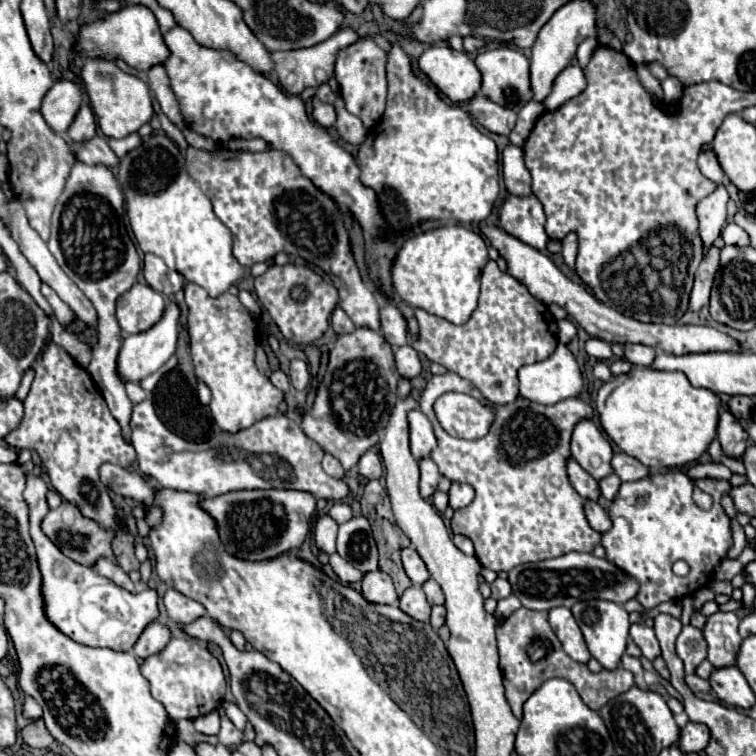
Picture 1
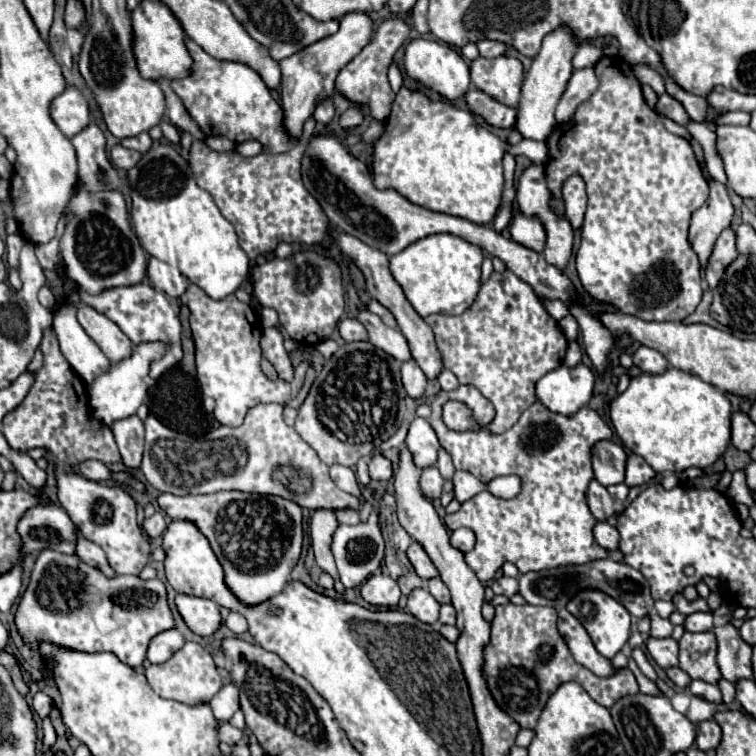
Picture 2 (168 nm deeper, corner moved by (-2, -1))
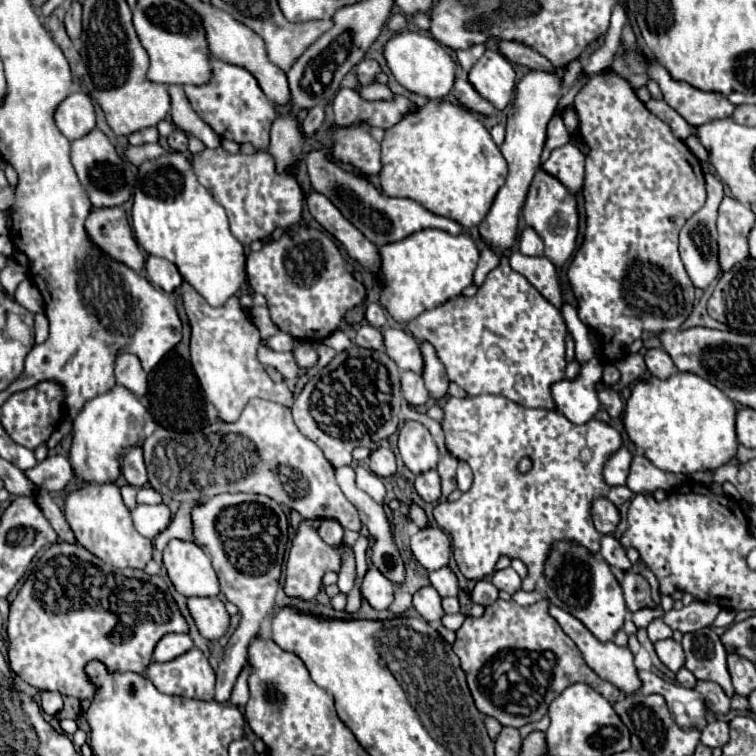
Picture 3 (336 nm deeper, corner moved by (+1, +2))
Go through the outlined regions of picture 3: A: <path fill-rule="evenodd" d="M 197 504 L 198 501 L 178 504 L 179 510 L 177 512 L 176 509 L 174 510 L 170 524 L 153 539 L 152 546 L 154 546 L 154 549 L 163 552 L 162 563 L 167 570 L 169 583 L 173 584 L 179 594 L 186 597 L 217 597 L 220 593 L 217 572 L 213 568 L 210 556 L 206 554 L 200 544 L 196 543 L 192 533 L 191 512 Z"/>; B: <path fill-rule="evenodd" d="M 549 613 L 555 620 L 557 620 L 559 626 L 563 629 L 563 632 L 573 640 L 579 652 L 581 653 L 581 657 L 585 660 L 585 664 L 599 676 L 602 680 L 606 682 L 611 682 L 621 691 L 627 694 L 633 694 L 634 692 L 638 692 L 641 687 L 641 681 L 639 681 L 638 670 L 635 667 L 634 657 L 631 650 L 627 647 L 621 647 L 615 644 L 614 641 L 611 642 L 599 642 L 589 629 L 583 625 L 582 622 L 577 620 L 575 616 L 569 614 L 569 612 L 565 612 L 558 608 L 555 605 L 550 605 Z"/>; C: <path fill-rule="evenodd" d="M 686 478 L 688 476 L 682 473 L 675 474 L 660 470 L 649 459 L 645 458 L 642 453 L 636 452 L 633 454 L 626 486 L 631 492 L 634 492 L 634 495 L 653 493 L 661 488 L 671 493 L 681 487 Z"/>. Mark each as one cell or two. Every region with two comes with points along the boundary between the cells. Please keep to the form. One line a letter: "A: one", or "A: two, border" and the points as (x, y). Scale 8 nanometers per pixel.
A: two, border (195, 541), (175, 537), (166, 544), (162, 551)
B: one
C: one

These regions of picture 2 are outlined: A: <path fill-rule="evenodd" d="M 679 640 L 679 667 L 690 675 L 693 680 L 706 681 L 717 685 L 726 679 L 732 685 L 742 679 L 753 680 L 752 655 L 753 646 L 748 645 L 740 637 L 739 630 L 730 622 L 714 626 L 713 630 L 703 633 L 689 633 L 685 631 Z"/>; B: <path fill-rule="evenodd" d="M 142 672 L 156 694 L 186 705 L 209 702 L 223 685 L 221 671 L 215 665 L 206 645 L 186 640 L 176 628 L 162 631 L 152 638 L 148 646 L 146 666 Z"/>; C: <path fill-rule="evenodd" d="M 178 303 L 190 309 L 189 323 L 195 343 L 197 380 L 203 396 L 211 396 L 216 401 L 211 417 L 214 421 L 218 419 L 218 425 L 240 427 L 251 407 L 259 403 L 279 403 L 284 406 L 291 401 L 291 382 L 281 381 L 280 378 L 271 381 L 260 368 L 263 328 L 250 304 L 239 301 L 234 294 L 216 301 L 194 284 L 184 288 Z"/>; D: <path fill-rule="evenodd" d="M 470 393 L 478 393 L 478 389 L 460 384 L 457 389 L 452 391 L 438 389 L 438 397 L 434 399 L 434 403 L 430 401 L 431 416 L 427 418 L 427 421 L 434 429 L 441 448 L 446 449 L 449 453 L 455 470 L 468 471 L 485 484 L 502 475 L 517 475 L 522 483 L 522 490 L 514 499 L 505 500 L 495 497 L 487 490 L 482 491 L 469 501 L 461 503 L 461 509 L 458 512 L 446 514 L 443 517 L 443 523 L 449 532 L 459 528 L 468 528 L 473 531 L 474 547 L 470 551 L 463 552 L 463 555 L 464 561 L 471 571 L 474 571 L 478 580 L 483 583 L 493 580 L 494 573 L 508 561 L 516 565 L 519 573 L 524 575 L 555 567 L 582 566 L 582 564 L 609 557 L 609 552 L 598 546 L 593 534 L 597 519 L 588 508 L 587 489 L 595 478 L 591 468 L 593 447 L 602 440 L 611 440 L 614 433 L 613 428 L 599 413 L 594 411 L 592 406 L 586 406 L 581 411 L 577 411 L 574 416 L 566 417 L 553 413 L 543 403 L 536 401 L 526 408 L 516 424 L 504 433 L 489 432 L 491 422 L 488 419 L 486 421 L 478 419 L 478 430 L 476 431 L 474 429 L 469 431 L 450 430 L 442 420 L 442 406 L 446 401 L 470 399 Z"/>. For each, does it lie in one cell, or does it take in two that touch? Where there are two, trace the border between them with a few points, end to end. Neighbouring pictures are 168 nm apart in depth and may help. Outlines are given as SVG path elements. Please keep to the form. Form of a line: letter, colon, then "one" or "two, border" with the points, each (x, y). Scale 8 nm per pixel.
A: two, border (713, 630), (716, 638), (716, 661), (723, 678)
B: two, border (187, 640), (165, 661), (146, 663)
C: one
D: one

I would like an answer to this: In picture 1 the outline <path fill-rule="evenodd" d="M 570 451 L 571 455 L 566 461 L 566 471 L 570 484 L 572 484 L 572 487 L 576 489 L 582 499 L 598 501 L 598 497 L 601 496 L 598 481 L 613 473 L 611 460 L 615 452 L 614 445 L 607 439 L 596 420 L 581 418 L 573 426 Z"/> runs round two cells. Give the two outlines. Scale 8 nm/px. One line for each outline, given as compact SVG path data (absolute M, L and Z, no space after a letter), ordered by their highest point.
M581 418L573 426L570 440L571 455L597 481L613 473L611 460L614 445L594 419Z
M569 455L566 461L566 471L568 479L576 492L580 494L582 499L597 500L601 496L598 481L592 478L586 470L584 470L576 459Z

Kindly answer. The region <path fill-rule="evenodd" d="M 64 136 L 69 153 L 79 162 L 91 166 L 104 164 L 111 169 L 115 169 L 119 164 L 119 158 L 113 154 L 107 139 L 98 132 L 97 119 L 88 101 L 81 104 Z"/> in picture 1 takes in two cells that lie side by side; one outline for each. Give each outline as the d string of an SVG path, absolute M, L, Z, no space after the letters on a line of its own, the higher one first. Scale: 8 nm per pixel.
M84 101L64 136L66 139L72 139L76 142L84 142L85 139L90 139L98 133L94 111L88 101Z
M98 133L84 142L76 142L72 139L66 139L69 153L79 162L85 162L91 166L104 164L108 168L115 169L119 164L119 158L113 154L113 150L108 146L107 139Z

